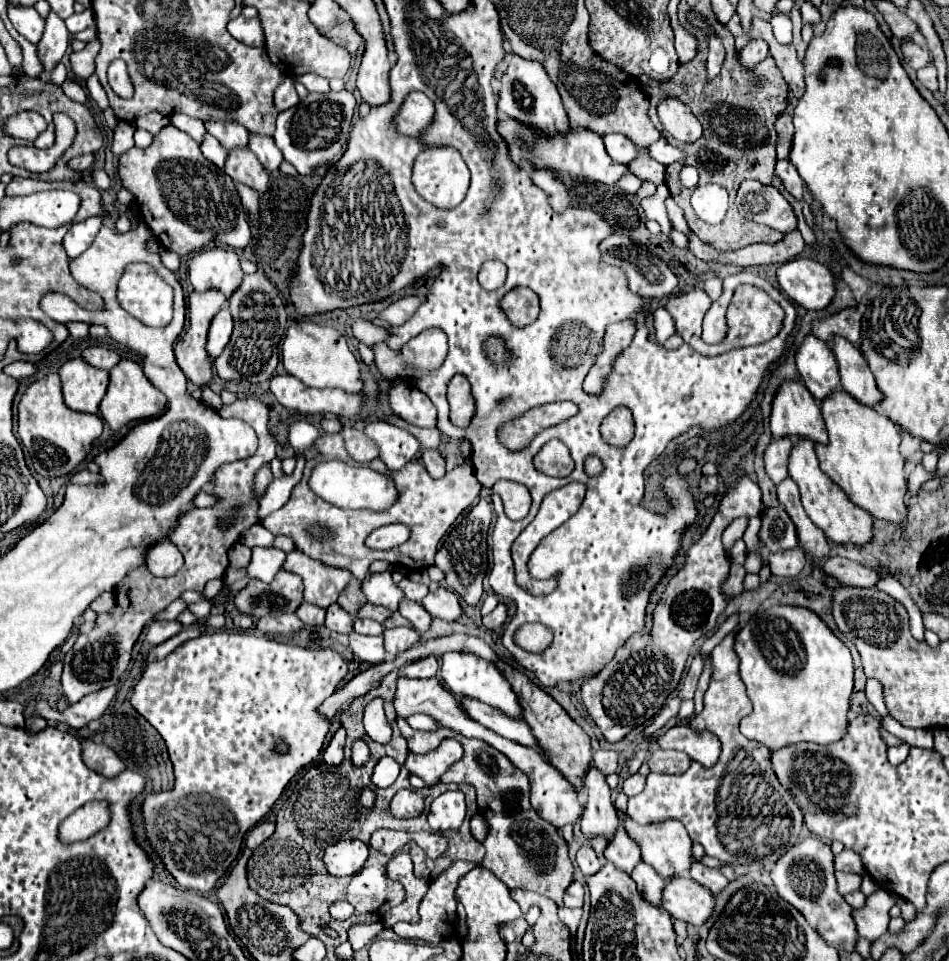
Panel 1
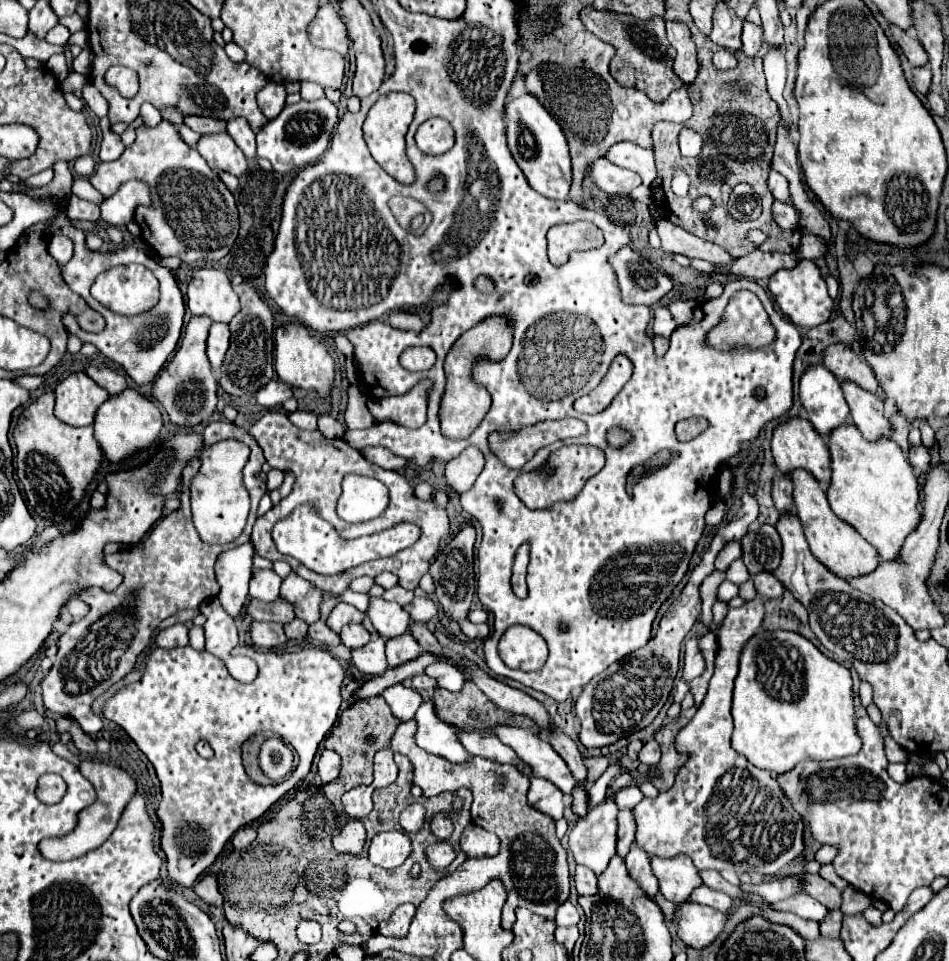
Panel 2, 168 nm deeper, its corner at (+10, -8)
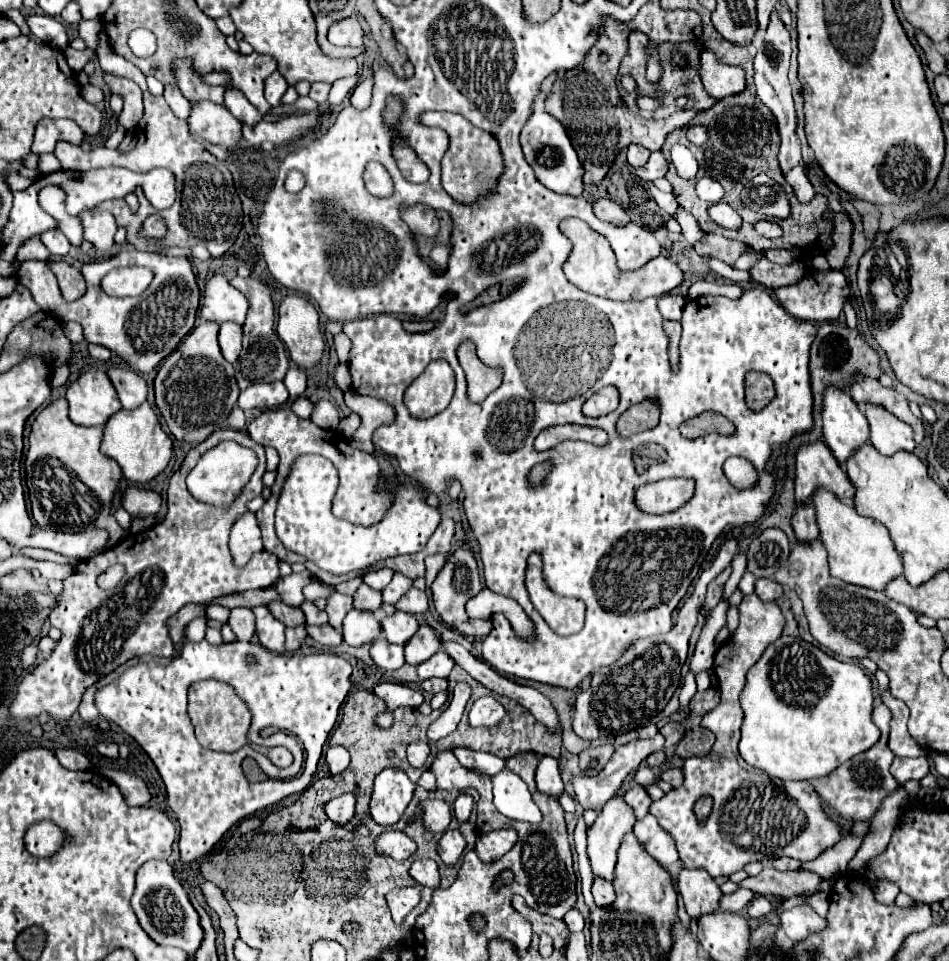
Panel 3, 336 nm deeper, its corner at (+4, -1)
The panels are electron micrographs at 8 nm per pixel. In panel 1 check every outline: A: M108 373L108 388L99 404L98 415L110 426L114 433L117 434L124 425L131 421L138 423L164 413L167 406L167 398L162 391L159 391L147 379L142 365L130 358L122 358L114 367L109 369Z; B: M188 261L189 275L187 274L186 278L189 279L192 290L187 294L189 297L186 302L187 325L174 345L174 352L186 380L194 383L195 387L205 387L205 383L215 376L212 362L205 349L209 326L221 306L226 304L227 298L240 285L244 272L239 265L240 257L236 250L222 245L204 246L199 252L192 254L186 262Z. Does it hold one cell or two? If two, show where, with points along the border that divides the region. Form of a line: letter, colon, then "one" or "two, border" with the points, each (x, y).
A: one
B: two, border (192, 289), (201, 291), (214, 287), (220, 290), (226, 298)

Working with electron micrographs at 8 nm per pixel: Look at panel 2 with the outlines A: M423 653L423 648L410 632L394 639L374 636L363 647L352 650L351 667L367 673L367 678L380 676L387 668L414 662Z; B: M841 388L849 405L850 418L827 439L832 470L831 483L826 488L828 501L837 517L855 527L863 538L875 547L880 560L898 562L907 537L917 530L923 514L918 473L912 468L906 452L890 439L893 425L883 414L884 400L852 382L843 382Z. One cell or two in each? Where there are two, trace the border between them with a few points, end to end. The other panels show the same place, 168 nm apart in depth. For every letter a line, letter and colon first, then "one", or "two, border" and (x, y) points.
A: two, border (386, 639), (385, 658), (389, 667)
B: two, border (849, 421), (854, 424), (868, 441), (876, 441), (881, 437), (889, 438)

